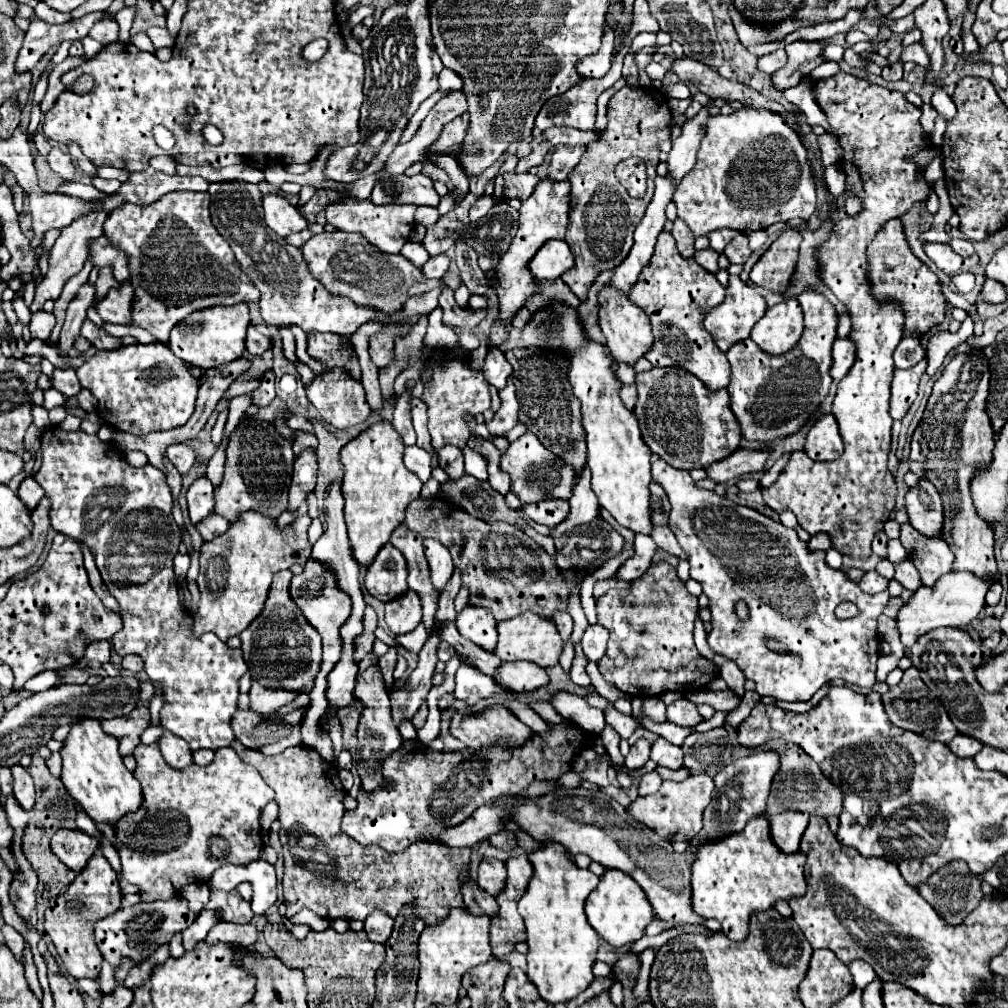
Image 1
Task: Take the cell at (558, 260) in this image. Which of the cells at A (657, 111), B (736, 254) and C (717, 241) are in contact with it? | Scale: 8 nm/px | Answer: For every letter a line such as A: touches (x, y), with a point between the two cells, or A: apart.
A: touches (573, 257)
B: apart
C: apart

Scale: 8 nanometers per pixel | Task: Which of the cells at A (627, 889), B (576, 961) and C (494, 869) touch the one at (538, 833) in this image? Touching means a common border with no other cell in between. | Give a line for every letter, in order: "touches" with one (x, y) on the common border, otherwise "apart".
A: touches (639, 885)
B: touches (558, 845)
C: apart

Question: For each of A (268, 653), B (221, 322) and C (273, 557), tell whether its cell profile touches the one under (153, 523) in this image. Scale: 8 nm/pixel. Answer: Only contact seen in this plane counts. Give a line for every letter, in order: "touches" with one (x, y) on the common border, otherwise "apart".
A: touches (244, 659)
B: touches (225, 364)
C: touches (205, 635)

